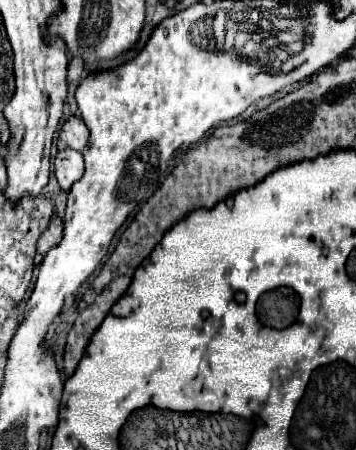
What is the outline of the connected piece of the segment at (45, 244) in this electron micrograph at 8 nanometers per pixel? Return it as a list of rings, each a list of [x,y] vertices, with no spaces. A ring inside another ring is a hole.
[[[53,214],[47,230],[41,234],[39,242],[37,242],[37,252],[39,254],[47,254],[53,246],[57,246],[63,238],[63,220],[59,218],[59,214]]]

